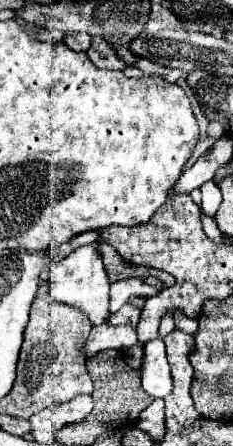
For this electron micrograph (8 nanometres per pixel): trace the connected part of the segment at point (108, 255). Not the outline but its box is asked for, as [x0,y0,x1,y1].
[98,243,174,287]

